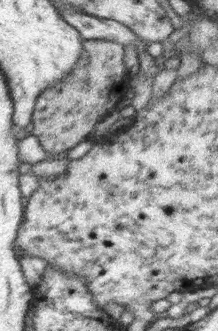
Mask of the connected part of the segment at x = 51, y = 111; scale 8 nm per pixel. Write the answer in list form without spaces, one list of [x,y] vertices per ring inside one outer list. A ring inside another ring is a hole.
[[[84,40],[80,58],[73,70],[59,80],[54,86],[47,88],[38,98],[32,114],[31,123],[34,125],[33,136],[40,142],[44,151],[48,153],[45,160],[61,157],[65,152],[74,148],[94,132],[96,124],[101,122],[107,114],[119,103],[128,92],[131,81],[124,65],[124,47],[112,40]]]

